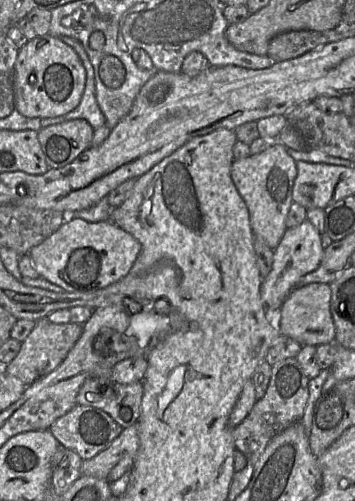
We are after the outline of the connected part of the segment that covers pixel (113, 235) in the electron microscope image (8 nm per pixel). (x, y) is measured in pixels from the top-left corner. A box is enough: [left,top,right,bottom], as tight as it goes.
[29,218,141,292]

